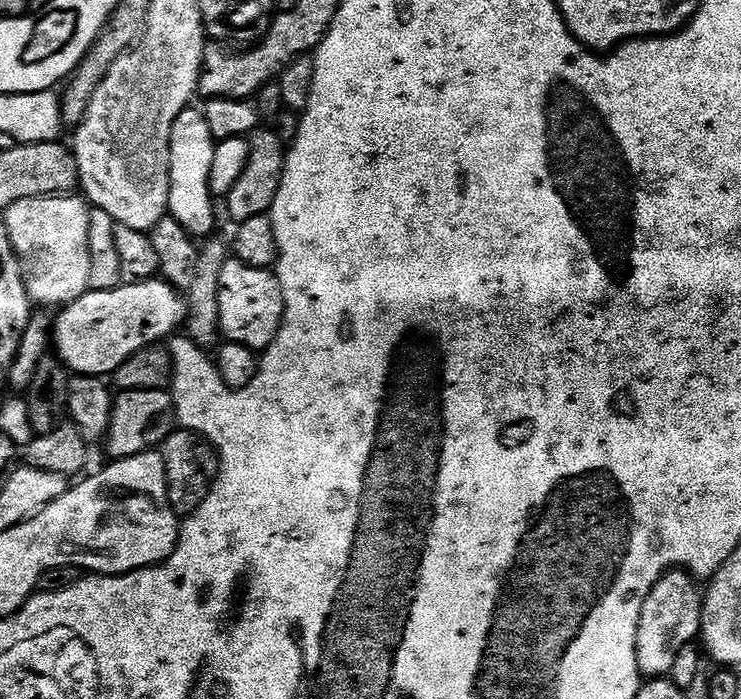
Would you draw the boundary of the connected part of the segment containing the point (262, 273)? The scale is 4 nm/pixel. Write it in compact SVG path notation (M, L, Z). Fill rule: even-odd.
M229 258L229 260L227 260L227 262L222 266L222 278L220 279L220 285L218 286L218 310L220 311L220 331L229 341L231 341L231 343L241 344L242 346L246 346L253 350L267 350L272 343L276 341L276 336L280 333L280 324L284 321L284 295L282 294L280 279L276 277L275 271L267 268L246 266L238 259Z

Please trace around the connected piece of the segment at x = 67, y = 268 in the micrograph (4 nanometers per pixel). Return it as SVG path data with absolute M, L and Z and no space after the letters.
M65 194L31 196L22 202L14 202L3 213L2 222L8 228L12 250L16 253L24 273L28 298L37 305L63 306L89 291L89 211L87 199L76 194Z

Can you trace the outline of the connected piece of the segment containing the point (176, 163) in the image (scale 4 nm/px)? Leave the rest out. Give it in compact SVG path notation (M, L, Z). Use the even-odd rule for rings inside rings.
M189 106L178 114L174 126L170 130L170 198L168 212L193 238L208 238L213 235L212 227L216 224L216 208L210 190L210 166L214 162L214 150L217 141L210 134L210 126L206 126L206 118L199 107Z

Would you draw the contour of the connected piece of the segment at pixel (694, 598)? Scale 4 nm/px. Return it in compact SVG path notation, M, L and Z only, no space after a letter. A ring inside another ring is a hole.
M683 570L666 572L650 590L642 606L642 614L636 631L636 657L640 675L644 678L664 678L668 676L670 666L674 666L674 657L682 646L693 643L700 635L700 609L702 592L697 581Z

